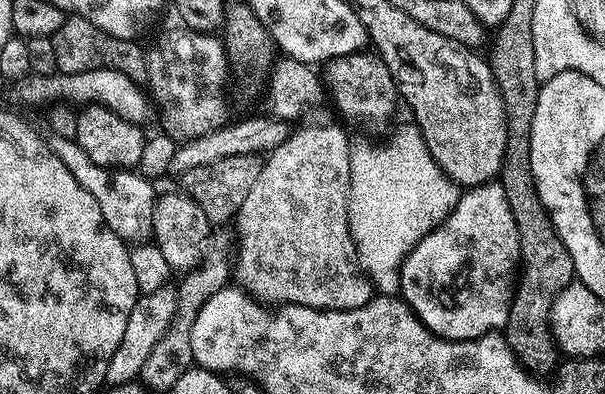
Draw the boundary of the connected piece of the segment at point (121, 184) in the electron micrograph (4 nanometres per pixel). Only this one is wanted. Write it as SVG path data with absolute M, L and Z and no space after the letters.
M52 136L49 144L56 155L73 171L77 183L97 199L97 207L101 207L101 215L105 223L111 228L122 241L128 243L147 243L152 240L153 231L153 207L157 190L154 189L152 182L143 177L137 171L129 169L106 169L100 165L95 165L85 151L75 140Z

